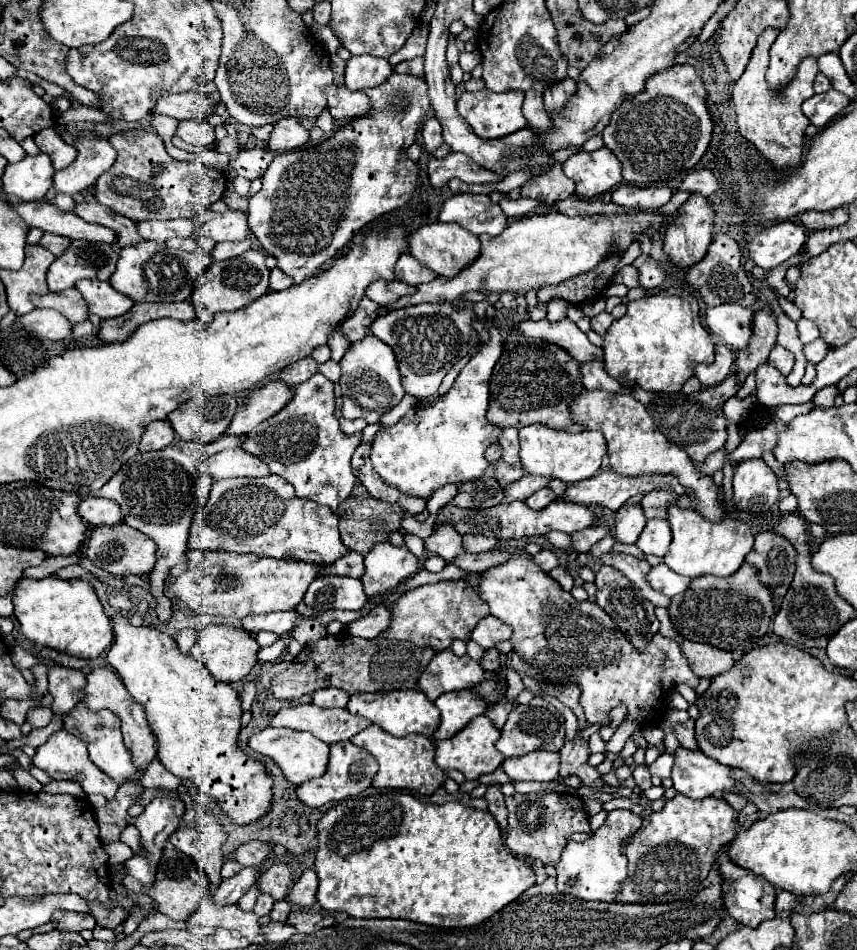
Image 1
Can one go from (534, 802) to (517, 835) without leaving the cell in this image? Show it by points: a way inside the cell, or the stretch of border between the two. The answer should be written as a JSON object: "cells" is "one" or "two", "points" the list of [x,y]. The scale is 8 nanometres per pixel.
{"cells":"one","points":[[529,819]]}

